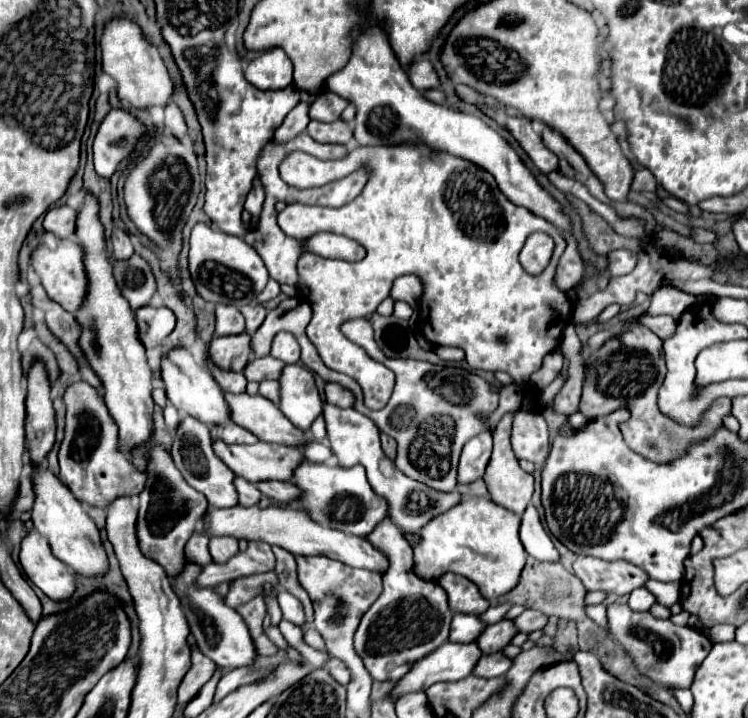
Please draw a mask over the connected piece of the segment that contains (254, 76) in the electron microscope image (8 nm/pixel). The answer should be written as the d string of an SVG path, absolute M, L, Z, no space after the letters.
M272 48L248 64L246 80L260 90L282 90L293 82L293 64L282 50Z

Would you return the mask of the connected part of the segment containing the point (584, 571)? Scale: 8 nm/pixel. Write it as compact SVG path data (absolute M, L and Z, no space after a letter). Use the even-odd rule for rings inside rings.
M578 556L574 562L574 574L582 580L588 592L604 590L608 594L630 594L634 588L644 586L648 580L642 570L628 562L602 562L590 556Z

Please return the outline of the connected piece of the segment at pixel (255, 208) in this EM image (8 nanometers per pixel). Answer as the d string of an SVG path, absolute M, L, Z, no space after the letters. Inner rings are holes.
M256 176L256 178L254 178L254 186L252 186L252 190L250 190L248 198L246 198L246 206L244 206L246 212L252 214L250 226L258 226L258 218L260 218L260 210L262 210L264 198L266 198L264 186L262 186L262 182L260 182L260 176Z

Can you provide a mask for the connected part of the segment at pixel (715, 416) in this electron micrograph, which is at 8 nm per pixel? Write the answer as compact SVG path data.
M634 326L630 332L606 344L606 360L592 360L586 366L580 412L588 420L594 420L618 408L628 408L632 416L630 420L622 422L622 436L630 446L630 450L634 450L636 454L640 454L650 462L658 462L658 464L674 462L682 458L692 444L704 442L718 428L722 428L722 420L732 410L732 400L718 398L714 410L706 414L706 422L702 422L702 426L696 428L678 426L676 422L670 422L670 418L666 418L656 404L658 388L662 386L664 376L666 376L666 362L662 352L662 340L652 330L644 326Z

